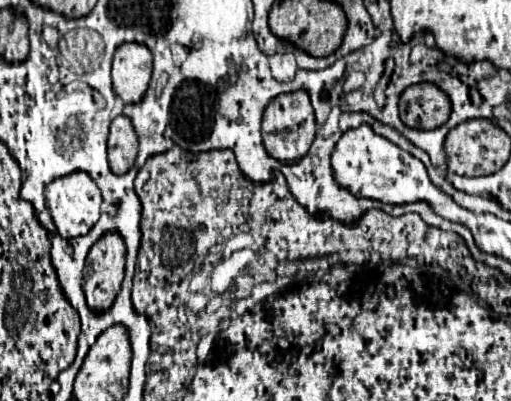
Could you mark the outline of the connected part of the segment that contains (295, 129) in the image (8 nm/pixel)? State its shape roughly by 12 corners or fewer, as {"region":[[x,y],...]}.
{"region":[[307,91],[275,97],[263,145],[281,163],[303,159],[315,139]]}

